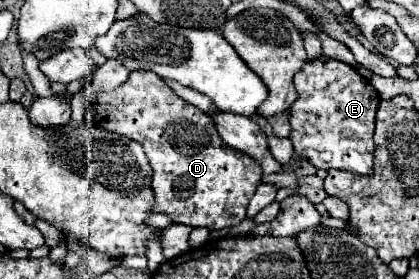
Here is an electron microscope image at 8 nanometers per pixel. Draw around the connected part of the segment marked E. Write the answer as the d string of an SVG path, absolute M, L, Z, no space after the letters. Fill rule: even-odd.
M319 56L315 60L309 60L301 72L293 78L297 100L293 102L289 114L291 134L289 140L293 144L293 150L299 158L309 160L311 166L317 170L345 170L353 174L371 174L373 172L373 130L375 130L375 112L379 106L379 94L377 90L349 64L341 60L333 60L327 56Z

